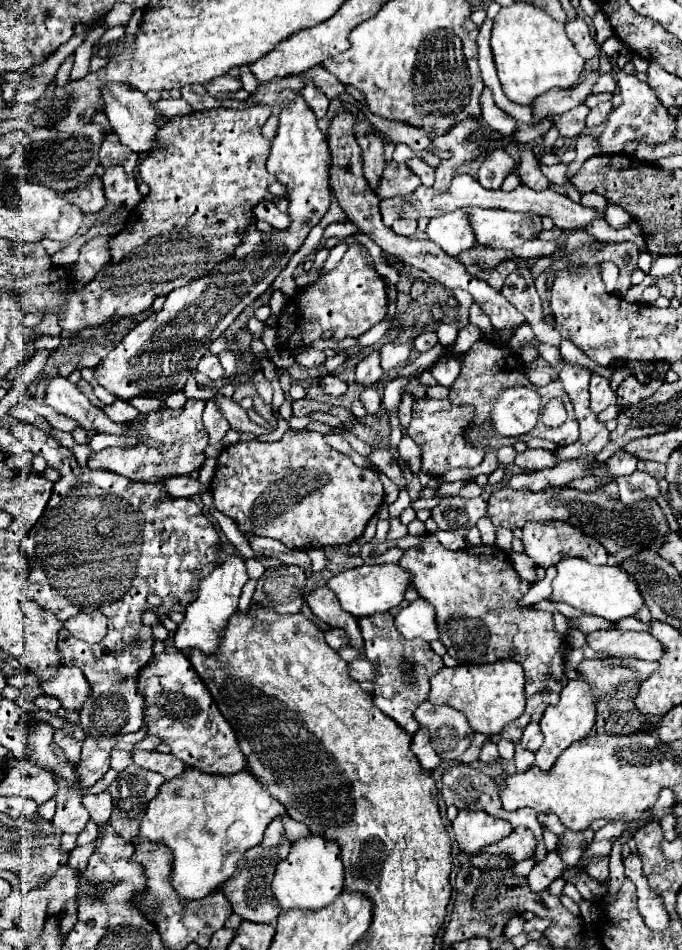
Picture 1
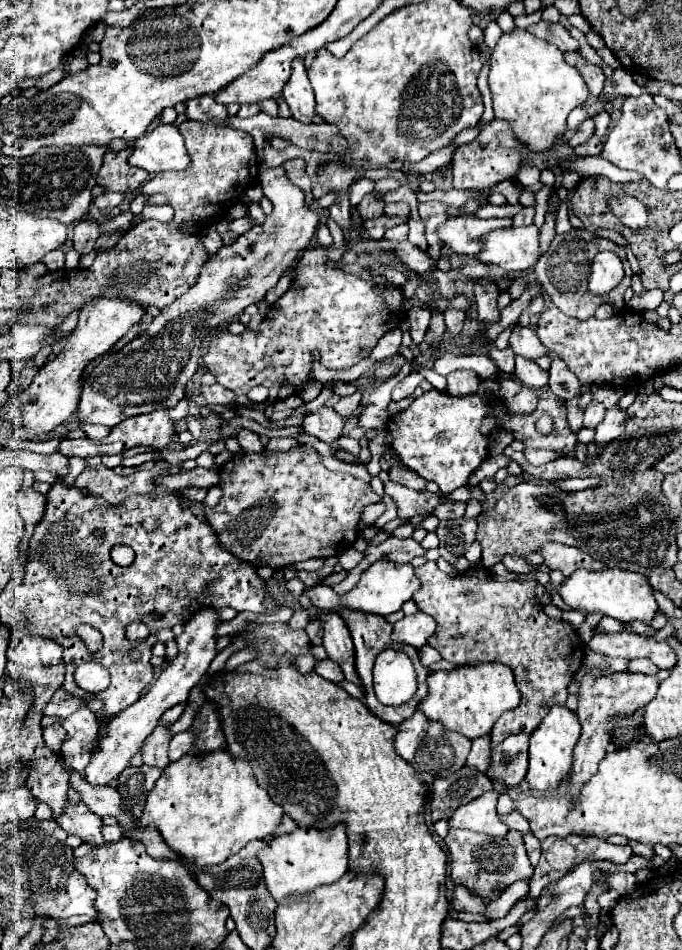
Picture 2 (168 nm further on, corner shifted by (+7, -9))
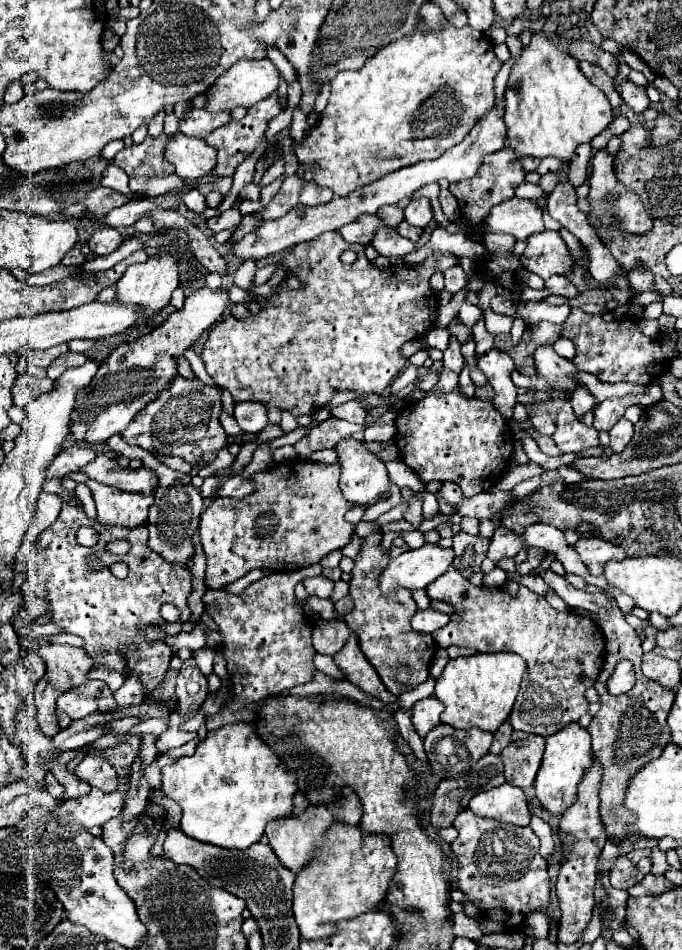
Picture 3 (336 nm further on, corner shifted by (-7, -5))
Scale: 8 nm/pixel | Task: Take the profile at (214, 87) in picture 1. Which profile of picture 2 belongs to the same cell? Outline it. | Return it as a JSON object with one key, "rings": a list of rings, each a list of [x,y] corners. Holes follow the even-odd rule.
{"rings":[[[197,96],[191,98],[187,102],[187,110],[185,110],[187,118],[191,120],[199,120],[199,122],[207,122],[207,120],[221,120],[227,118],[227,108],[225,104],[219,104],[213,96]]]}

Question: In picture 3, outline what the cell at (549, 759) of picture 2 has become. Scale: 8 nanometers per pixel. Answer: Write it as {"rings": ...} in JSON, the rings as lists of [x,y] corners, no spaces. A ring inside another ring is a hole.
{"rings":[[[577,722],[565,726],[557,734],[547,738],[547,748],[543,754],[541,768],[535,778],[535,794],[541,806],[553,814],[561,816],[575,800],[577,800],[577,786],[583,780],[583,774],[587,772],[587,766],[591,766],[591,738],[585,728],[581,728]]]}

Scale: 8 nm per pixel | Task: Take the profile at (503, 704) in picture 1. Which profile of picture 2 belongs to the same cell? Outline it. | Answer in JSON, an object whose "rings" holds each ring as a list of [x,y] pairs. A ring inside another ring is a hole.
{"rings":[[[477,664],[461,666],[451,672],[431,672],[427,678],[429,696],[421,700],[419,710],[429,720],[439,720],[449,730],[457,730],[469,740],[481,738],[491,732],[493,724],[509,710],[517,708],[521,702],[515,676],[505,664]]]}

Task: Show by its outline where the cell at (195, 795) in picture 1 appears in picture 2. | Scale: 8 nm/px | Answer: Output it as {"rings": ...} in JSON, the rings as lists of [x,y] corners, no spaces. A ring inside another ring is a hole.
{"rings":[[[215,750],[201,758],[189,752],[181,760],[171,762],[149,792],[139,824],[157,826],[165,844],[181,858],[181,866],[193,872],[225,862],[249,840],[275,834],[281,818],[281,806],[259,788],[249,762],[235,760],[227,752]]]}

